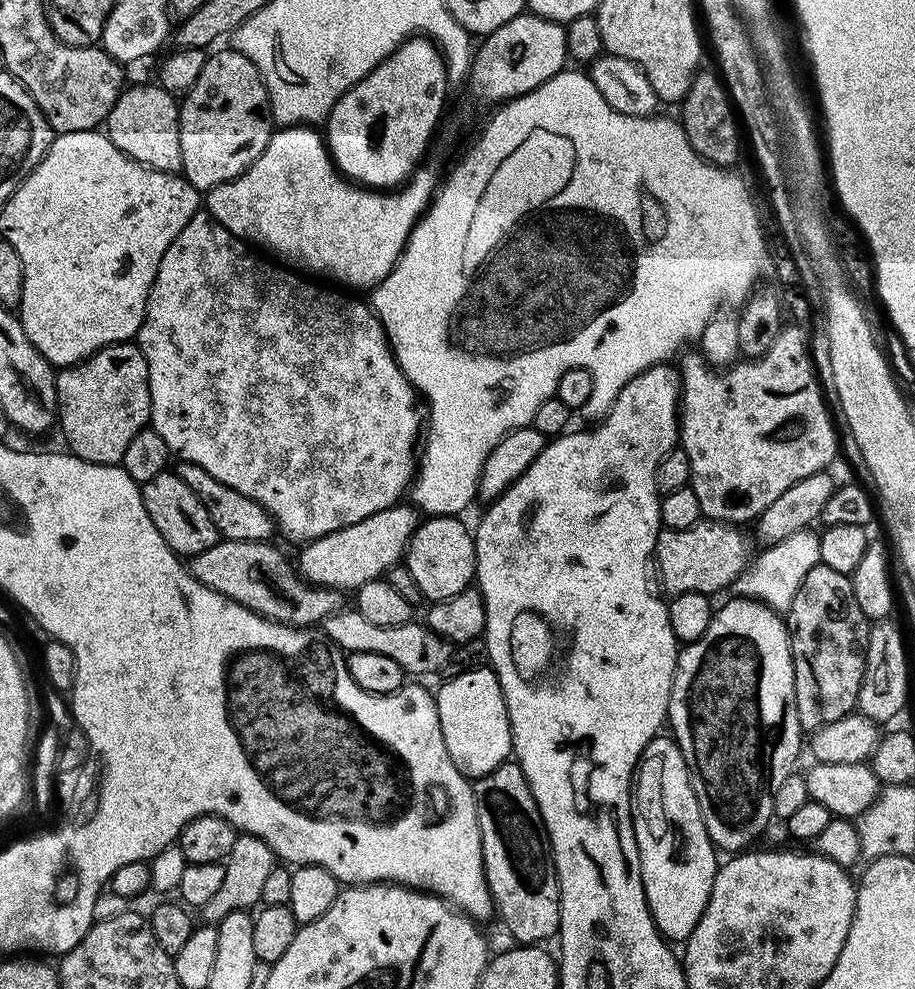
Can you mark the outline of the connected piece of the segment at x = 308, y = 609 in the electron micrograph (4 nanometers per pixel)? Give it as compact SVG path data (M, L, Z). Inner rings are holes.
M221 538L214 546L210 546L210 550L202 550L202 554L191 557L190 571L194 578L198 578L198 582L202 582L210 590L254 610L259 616L265 616L268 620L277 620L279 624L316 626L326 617L341 611L341 593L337 589L322 588L301 578L293 561L291 564L274 545L275 543L272 542L234 542Z

